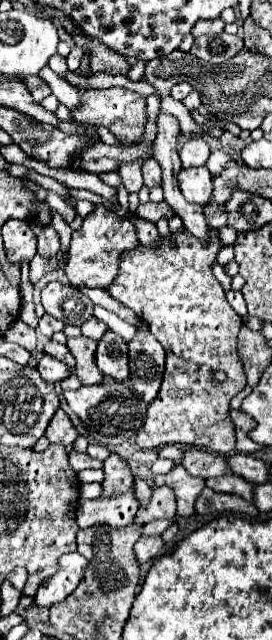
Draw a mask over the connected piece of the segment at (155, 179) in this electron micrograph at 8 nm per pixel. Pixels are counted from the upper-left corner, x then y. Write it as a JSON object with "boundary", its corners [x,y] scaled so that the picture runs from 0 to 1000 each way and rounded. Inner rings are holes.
{"boundary":[[[540,250],[526,256],[526,278],[533,278],[533,291],[563,294],[563,291],[592,291],[592,259],[577,256],[577,250]]]}

